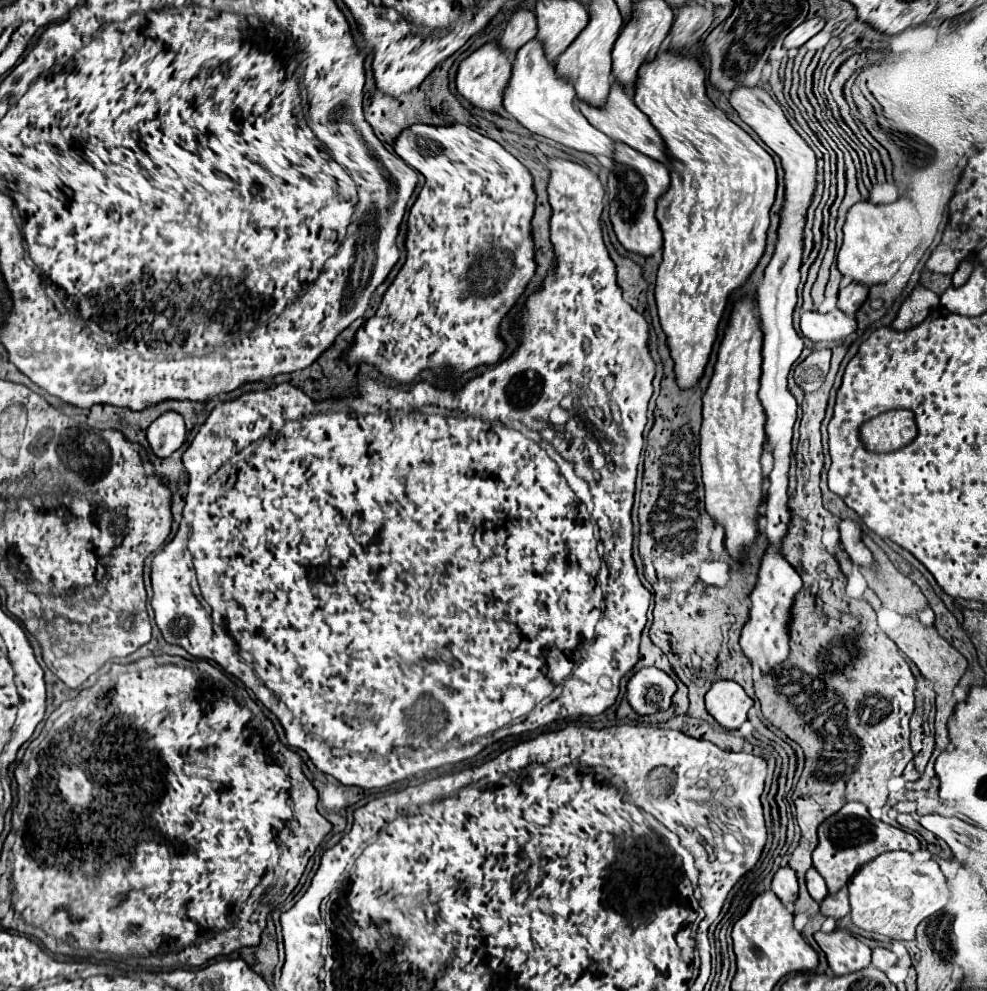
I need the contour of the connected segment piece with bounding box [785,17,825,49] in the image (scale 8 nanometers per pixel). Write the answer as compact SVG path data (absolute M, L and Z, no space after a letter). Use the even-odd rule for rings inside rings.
M819 17L803 21L797 29L793 29L793 31L785 37L785 49L805 45L813 35L817 35L817 33L823 29L823 25L825 25L825 21L823 21L823 19L819 19Z

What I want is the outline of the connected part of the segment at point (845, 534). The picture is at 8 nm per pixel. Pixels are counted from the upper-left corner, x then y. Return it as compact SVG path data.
M853 519L841 521L841 545L843 545L843 549L847 551L847 555L851 557L853 563L869 567L873 563L873 555L869 549L865 549L861 535L863 535L861 523L857 523Z

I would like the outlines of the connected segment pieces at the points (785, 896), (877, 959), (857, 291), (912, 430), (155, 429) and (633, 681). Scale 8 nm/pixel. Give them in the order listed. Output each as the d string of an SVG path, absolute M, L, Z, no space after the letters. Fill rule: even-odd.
M781 867L773 877L771 889L783 901L783 905L787 905L791 909L793 901L797 899L797 877L795 877L795 871L791 867Z
M875 947L873 949L873 965L881 971L887 971L891 965L897 963L897 957L893 951L889 949L883 949L883 947Z
M849 283L847 287L843 287L839 291L839 301L837 301L837 307L847 313L849 317L855 317L857 309L863 305L863 301L867 299L867 293L869 293L869 287L867 285L861 285L861 283Z
M887 411L861 427L861 441L867 451L895 451L909 445L917 435L912 411Z
M167 411L163 413L157 421L153 421L147 429L147 441L151 451L159 457L165 459L171 453L175 453L183 441L185 441L185 423L179 413Z
M657 667L639 669L627 683L629 705L639 715L649 715L667 709L671 705L671 697L675 691L675 681Z

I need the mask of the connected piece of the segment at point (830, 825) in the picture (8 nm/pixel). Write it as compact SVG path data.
M847 803L839 813L831 815L827 821L821 823L819 845L813 851L813 867L819 871L819 875L823 875L829 893L837 893L849 883L849 879L859 867L863 867L881 853L897 849L913 853L919 849L919 841L913 833L873 819L863 803Z

